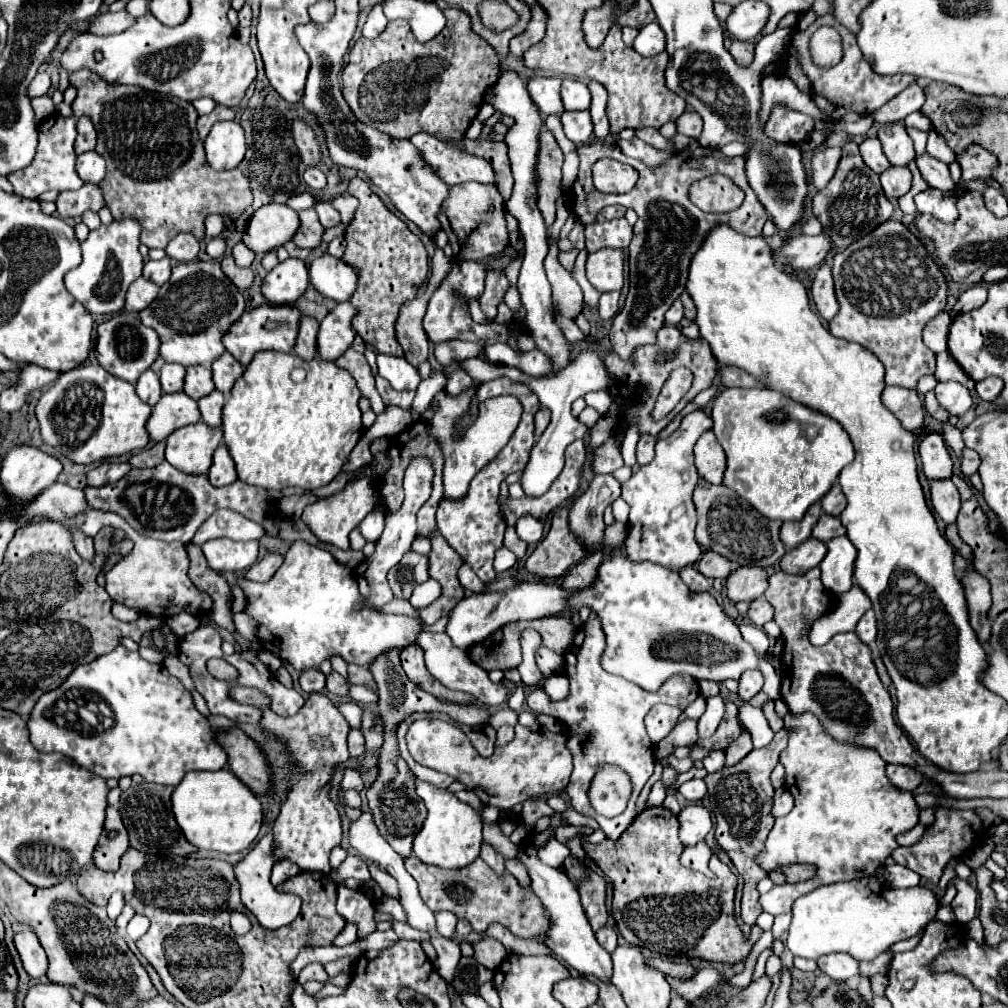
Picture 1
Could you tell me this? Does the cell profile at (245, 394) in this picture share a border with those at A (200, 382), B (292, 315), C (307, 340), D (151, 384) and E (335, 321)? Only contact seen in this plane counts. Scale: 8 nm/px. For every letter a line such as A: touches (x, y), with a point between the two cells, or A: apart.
A: apart
B: touches (269, 350)
C: touches (302, 357)
D: apart
E: touches (325, 359)

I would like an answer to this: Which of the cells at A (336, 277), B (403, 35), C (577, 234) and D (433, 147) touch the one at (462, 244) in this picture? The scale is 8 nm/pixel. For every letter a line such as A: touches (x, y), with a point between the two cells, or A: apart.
A: apart
B: touches (500, 193)
C: apart
D: touches (474, 181)

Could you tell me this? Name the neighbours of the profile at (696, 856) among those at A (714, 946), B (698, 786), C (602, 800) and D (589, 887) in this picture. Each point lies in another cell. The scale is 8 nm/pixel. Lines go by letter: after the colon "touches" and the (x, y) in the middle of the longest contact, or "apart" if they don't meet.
A: touches (691, 867)
B: apart
C: apart
D: apart

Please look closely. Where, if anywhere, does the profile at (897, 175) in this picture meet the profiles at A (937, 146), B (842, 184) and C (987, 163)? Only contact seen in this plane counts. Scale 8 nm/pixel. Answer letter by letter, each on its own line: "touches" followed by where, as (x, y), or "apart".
A: apart
B: touches (882, 188)
C: apart

